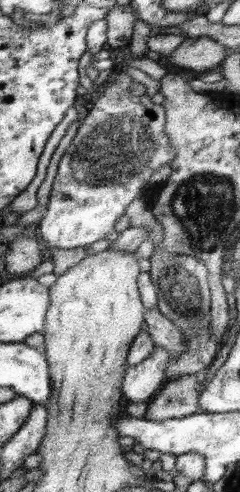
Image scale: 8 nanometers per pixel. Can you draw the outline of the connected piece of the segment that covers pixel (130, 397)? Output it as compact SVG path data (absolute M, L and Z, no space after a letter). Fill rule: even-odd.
M155 346L148 359L137 365L129 366L121 385L126 403L149 404L166 382L171 362L169 352L163 347Z

